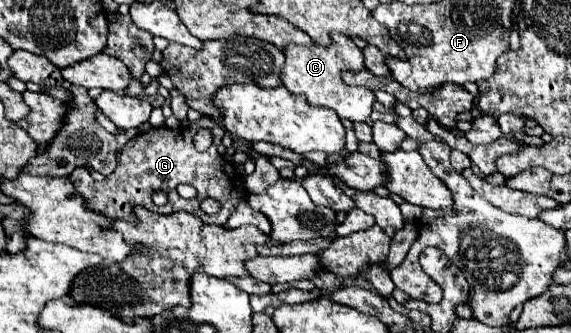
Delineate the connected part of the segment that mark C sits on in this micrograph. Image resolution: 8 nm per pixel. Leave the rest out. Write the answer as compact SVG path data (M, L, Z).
M331 33L331 45L287 45L285 53L285 65L279 73L281 83L291 93L305 93L307 101L317 107L329 107L333 109L341 119L349 121L367 121L375 103L375 95L369 89L363 87L351 87L341 79L343 71L361 71L363 65L363 53L361 49L343 33Z

